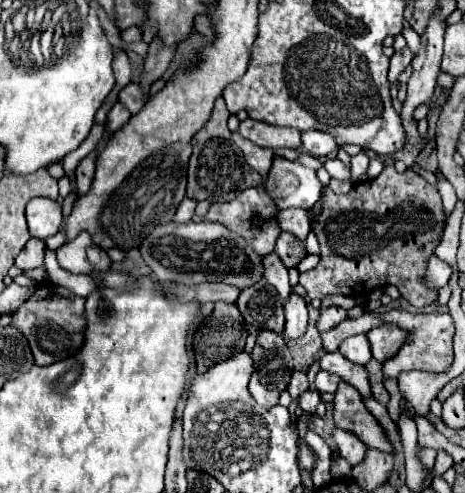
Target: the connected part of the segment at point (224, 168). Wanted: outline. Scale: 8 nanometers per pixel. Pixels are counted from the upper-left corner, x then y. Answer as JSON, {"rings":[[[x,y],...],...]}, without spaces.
{"rings":[[[218,97],[210,121],[206,123],[202,131],[196,133],[192,141],[194,151],[188,165],[188,193],[186,195],[194,201],[232,201],[244,189],[262,185],[262,177],[250,165],[246,165],[242,151],[234,145],[234,141],[230,141],[232,133],[226,125],[228,117],[230,113],[226,109],[226,103],[222,97]]]}

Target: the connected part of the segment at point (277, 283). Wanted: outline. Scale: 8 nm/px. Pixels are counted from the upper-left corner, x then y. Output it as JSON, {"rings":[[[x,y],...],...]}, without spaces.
{"rings":[[[274,251],[264,257],[264,267],[266,267],[264,279],[276,287],[276,291],[282,295],[282,299],[288,299],[288,295],[292,291],[292,287],[288,283],[288,269],[278,259],[278,255],[274,255]]]}

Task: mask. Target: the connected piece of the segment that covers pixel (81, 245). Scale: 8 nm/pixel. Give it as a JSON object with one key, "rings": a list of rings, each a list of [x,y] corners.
{"rings":[[[80,233],[74,241],[64,243],[56,251],[58,265],[70,273],[106,273],[112,267],[112,261],[108,253],[104,253],[100,247],[96,247],[88,233]]]}

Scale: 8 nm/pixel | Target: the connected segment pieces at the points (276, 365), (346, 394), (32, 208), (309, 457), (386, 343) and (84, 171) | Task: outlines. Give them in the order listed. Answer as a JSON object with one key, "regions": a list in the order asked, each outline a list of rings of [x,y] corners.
{"regions":[[[[262,331],[252,357],[256,369],[250,379],[250,395],[266,409],[276,407],[292,375],[292,355],[278,333]]],[[[344,381],[340,383],[334,397],[334,421],[340,429],[354,433],[364,445],[378,451],[394,453],[392,443],[388,441],[376,417],[366,409],[360,393]]],[[[36,197],[26,205],[26,221],[32,237],[46,239],[62,227],[62,205],[54,199]]],[[[302,441],[300,453],[298,453],[298,463],[300,463],[302,467],[310,469],[310,471],[312,471],[312,467],[314,467],[314,455],[312,455],[312,449],[310,449],[304,441]]],[[[394,325],[374,327],[366,335],[372,345],[372,357],[378,359],[380,363],[384,363],[386,359],[392,359],[398,353],[398,349],[402,347],[402,343],[406,341],[406,331],[402,331],[400,327],[394,327]]],[[[96,149],[92,153],[88,153],[76,167],[76,183],[78,183],[80,195],[90,189],[90,183],[94,177],[94,161],[96,161]]]]}

